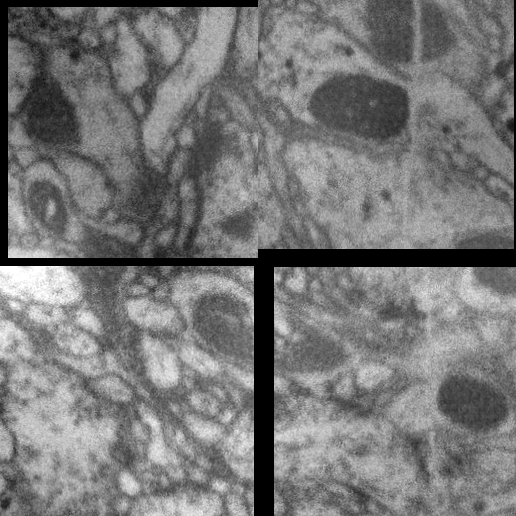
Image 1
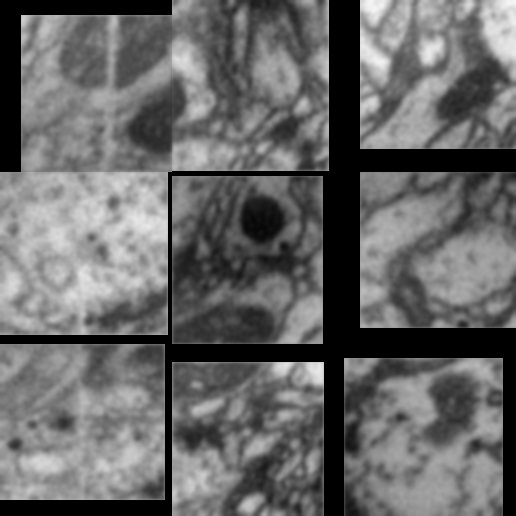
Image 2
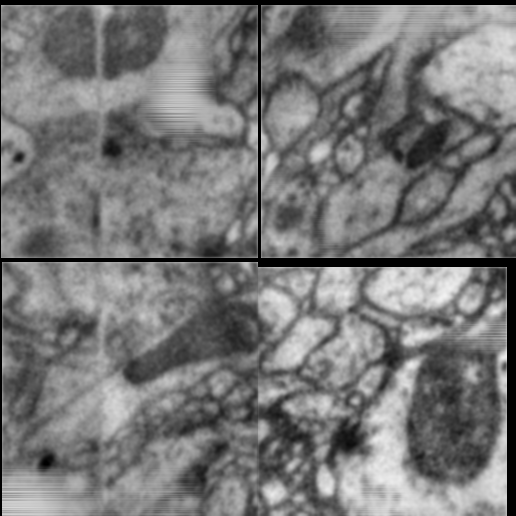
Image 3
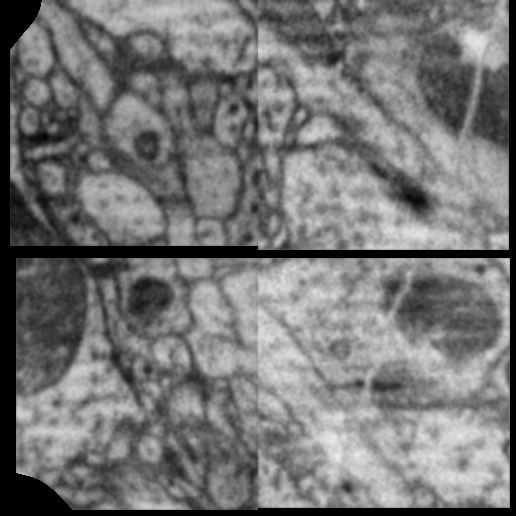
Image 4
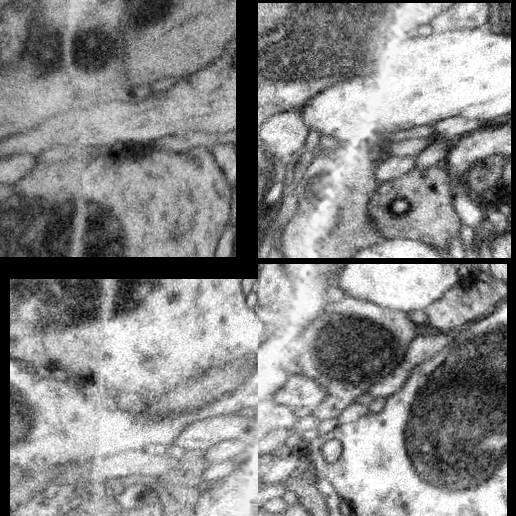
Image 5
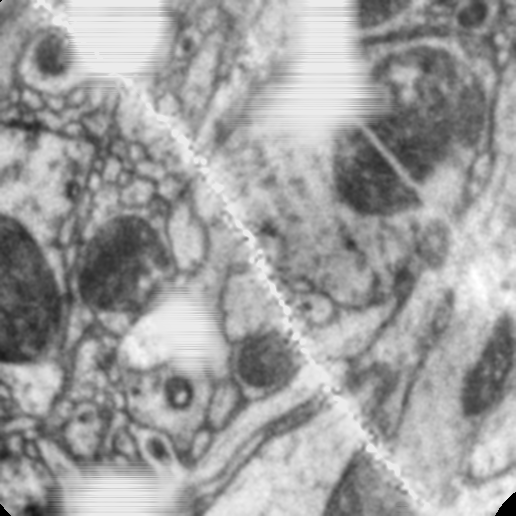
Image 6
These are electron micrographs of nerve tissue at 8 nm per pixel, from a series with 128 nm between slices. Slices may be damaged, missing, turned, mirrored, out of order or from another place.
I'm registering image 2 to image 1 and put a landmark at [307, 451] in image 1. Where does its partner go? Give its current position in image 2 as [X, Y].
[195, 479]

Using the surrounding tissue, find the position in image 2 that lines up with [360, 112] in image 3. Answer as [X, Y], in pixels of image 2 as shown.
[377, 84]

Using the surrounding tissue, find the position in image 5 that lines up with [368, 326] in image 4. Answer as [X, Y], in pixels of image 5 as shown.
[126, 320]

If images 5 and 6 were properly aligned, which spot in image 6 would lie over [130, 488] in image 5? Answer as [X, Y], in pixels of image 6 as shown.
[205, 32]

